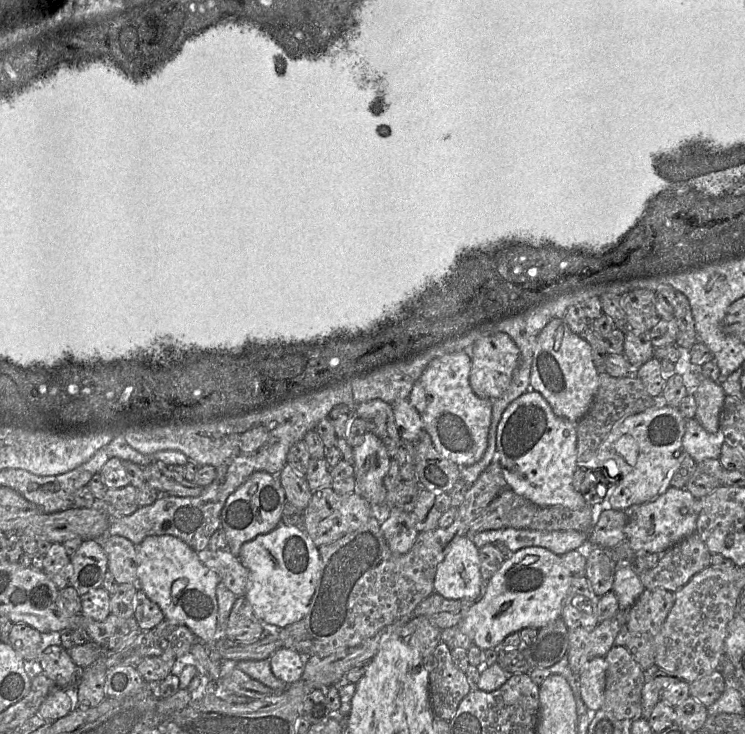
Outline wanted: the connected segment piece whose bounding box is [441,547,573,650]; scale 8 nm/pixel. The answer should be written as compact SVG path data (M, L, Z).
M543 547L520 549L505 560L498 571L483 587L483 595L474 602L457 626L441 630L441 642L450 640L456 630L465 633L482 650L501 649L506 636L523 628L540 629L561 617L565 599L570 590L573 575L565 567L562 557Z

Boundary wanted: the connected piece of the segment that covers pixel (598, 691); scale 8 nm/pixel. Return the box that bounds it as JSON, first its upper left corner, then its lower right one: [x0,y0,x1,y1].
[578,657,608,711]

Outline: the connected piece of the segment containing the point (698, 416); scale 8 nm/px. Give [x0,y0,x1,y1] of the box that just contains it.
[674,347,726,433]

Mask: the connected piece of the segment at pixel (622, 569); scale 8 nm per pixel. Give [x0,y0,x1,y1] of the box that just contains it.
[613,564,645,612]

